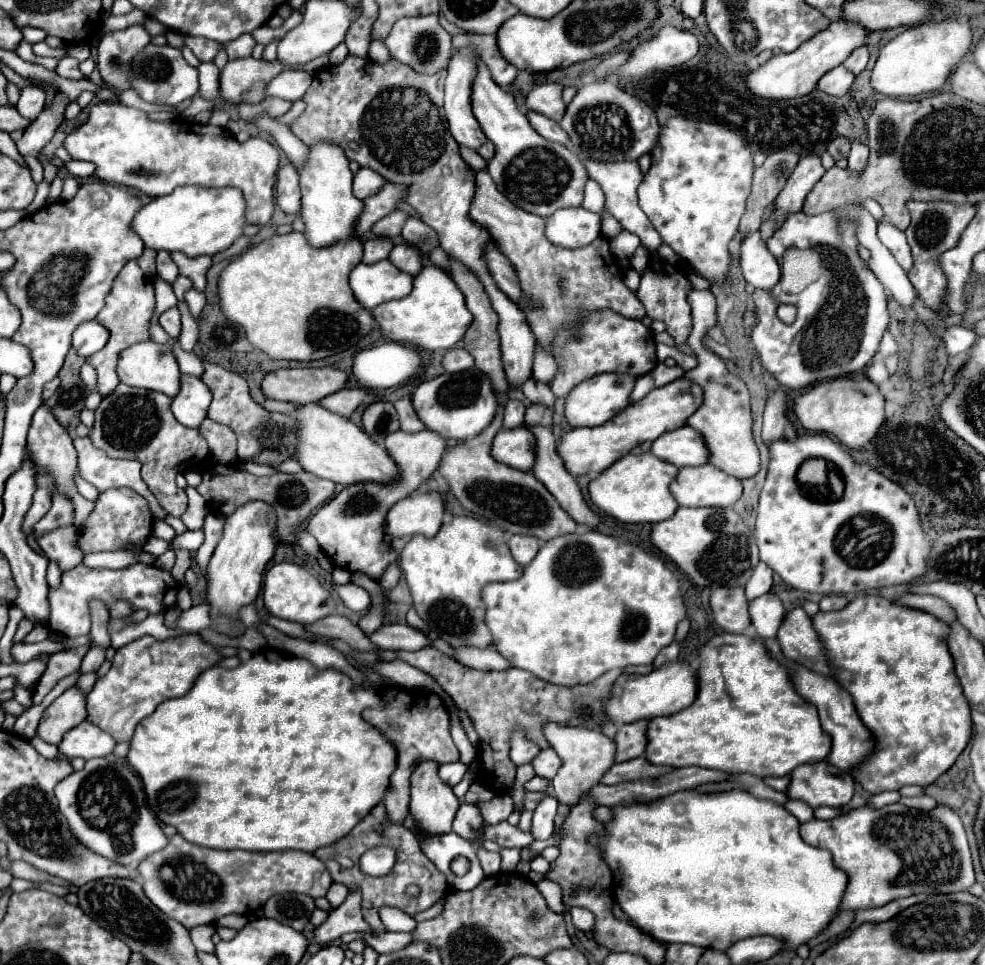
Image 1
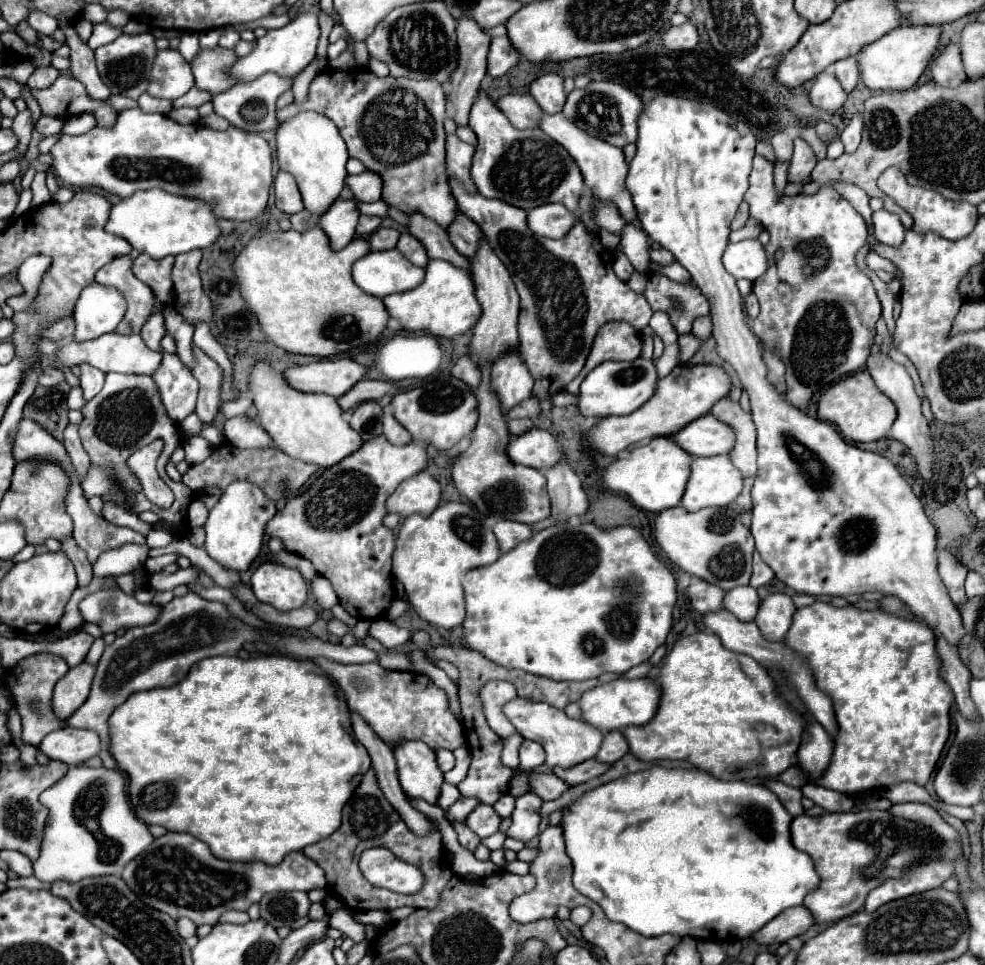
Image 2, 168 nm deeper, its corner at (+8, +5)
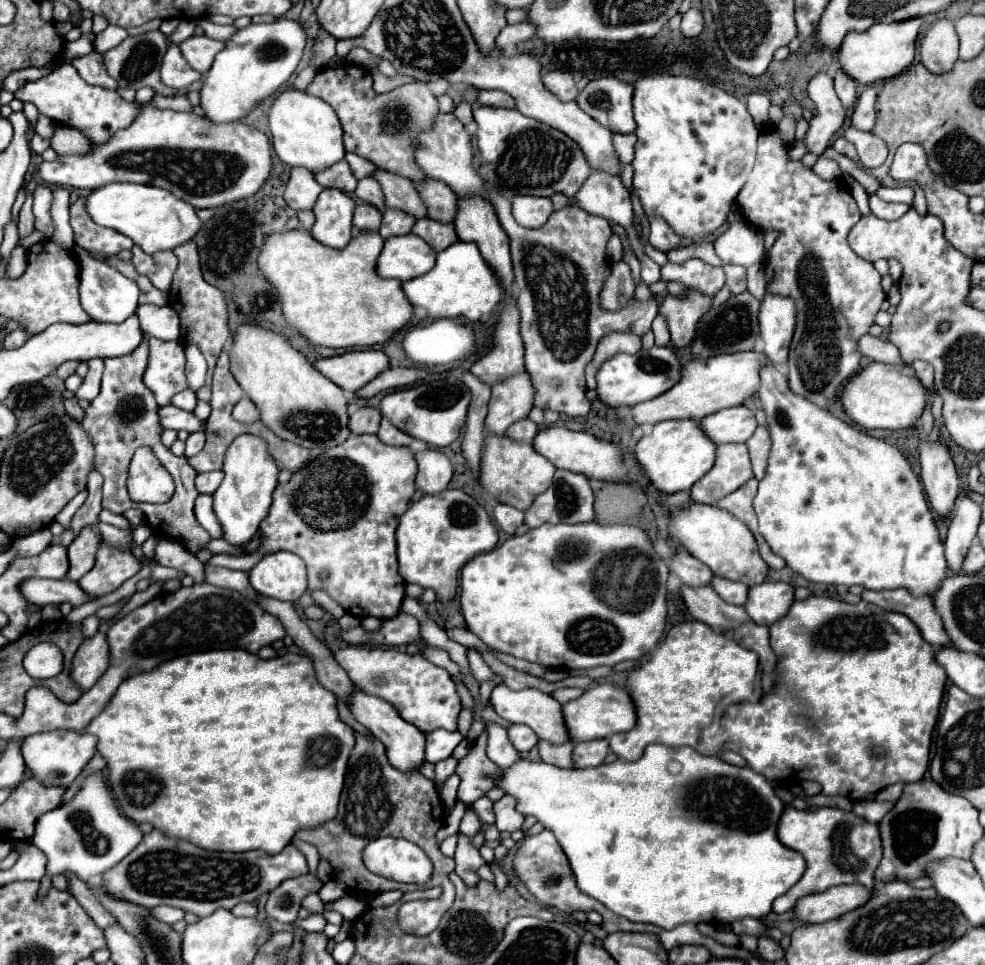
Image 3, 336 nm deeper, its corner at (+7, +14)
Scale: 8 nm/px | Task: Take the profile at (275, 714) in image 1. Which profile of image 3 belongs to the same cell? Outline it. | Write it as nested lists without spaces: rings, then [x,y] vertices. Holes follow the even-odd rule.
[[[212,650],[212,652],[192,652],[180,658],[162,662],[152,672],[144,672],[128,678],[120,684],[114,698],[86,728],[86,732],[98,736],[98,752],[106,758],[106,778],[116,796],[120,810],[134,820],[150,822],[154,828],[164,830],[168,836],[190,840],[196,846],[216,852],[248,852],[262,850],[266,854],[278,854],[298,830],[312,830],[322,822],[336,818],[342,792],[342,782],[346,778],[346,766],[350,760],[350,750],[354,750],[354,730],[344,724],[338,716],[336,698],[330,694],[318,680],[314,664],[308,656],[302,654],[282,654],[270,660],[262,660],[256,654],[246,650]]]

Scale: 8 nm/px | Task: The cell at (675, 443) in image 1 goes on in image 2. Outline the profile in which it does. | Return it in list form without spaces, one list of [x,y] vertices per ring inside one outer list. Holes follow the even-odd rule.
[[[703,415],[701,419],[689,423],[689,427],[683,427],[679,433],[675,433],[673,439],[693,457],[711,457],[729,453],[733,449],[735,431],[717,417]]]

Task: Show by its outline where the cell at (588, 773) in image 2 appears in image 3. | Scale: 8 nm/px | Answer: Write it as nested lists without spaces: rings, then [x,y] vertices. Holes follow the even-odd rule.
[[[540,740],[538,742],[538,750],[540,750],[540,758],[544,762],[560,766],[560,768],[574,768],[574,762],[572,762],[572,750],[574,748],[570,748],[570,744],[550,746],[550,742]]]

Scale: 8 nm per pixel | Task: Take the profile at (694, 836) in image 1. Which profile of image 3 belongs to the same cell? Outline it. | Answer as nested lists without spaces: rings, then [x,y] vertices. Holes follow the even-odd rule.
[[[650,744],[644,752],[644,756],[636,762],[626,762],[626,760],[616,760],[612,764],[600,764],[596,768],[580,768],[580,770],[564,770],[564,768],[556,768],[550,766],[546,762],[530,762],[530,760],[520,760],[516,762],[512,768],[502,770],[500,776],[500,788],[506,790],[506,794],[512,794],[514,798],[518,798],[518,810],[526,816],[536,816],[538,822],[542,822],[546,828],[550,828],[556,834],[556,840],[560,842],[562,850],[566,852],[572,872],[578,878],[578,888],[600,900],[608,910],[612,910],[614,914],[620,914],[632,922],[648,922],[654,926],[660,926],[664,930],[672,930],[674,926],[682,924],[682,922],[708,922],[708,924],[732,924],[736,920],[742,918],[764,918],[766,914],[770,914],[772,902],[786,894],[786,890],[790,890],[790,886],[794,886],[798,882],[798,878],[802,878],[802,874],[806,872],[806,860],[802,858],[802,854],[798,854],[796,850],[790,850],[788,846],[782,846],[782,842],[778,842],[778,818],[782,816],[784,804],[782,800],[776,796],[774,788],[770,786],[770,782],[766,778],[762,778],[762,774],[754,772],[752,768],[738,768],[732,766],[720,758],[714,756],[700,756],[694,754],[692,748],[666,748],[662,744]]]

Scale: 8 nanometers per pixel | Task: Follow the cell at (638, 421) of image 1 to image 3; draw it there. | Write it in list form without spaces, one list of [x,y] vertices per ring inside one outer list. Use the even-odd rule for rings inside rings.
[[[736,352],[736,354],[722,354],[706,360],[692,360],[682,366],[680,380],[666,390],[664,394],[640,402],[630,408],[634,424],[658,424],[664,420],[702,420],[708,414],[714,414],[722,408],[740,406],[746,398],[756,394],[760,384],[760,366],[766,362],[762,352]]]

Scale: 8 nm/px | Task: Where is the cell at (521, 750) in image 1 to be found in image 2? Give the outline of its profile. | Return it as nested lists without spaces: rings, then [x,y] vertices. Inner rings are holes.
[[[489,681],[489,683],[485,683],[479,689],[479,697],[481,697],[483,713],[487,717],[489,727],[497,735],[501,735],[501,737],[507,737],[507,735],[515,733],[513,727],[511,727],[511,723],[505,719],[505,715],[501,715],[503,703],[507,703],[509,699],[517,697],[515,687],[511,683],[507,683],[507,681]]]

